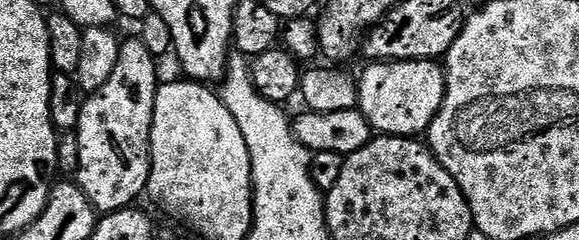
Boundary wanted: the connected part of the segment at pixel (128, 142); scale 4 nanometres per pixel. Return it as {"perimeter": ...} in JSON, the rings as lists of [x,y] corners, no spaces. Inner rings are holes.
{"perimeter":[[[133,37],[133,39],[125,39],[119,49],[119,61],[115,61],[115,73],[111,73],[111,78],[107,80],[107,85],[103,85],[103,89],[92,92],[85,99],[83,109],[79,113],[79,125],[77,126],[76,135],[78,137],[79,145],[79,161],[81,165],[75,176],[75,182],[78,187],[83,189],[83,193],[91,201],[91,205],[97,208],[98,212],[108,213],[111,211],[124,211],[132,208],[133,203],[140,195],[146,194],[149,186],[149,138],[151,137],[151,129],[153,128],[153,114],[155,113],[155,97],[157,96],[157,89],[159,86],[159,78],[157,79],[157,67],[159,67],[158,60],[154,59],[153,55],[147,50],[147,45],[143,45],[140,37]]]}

